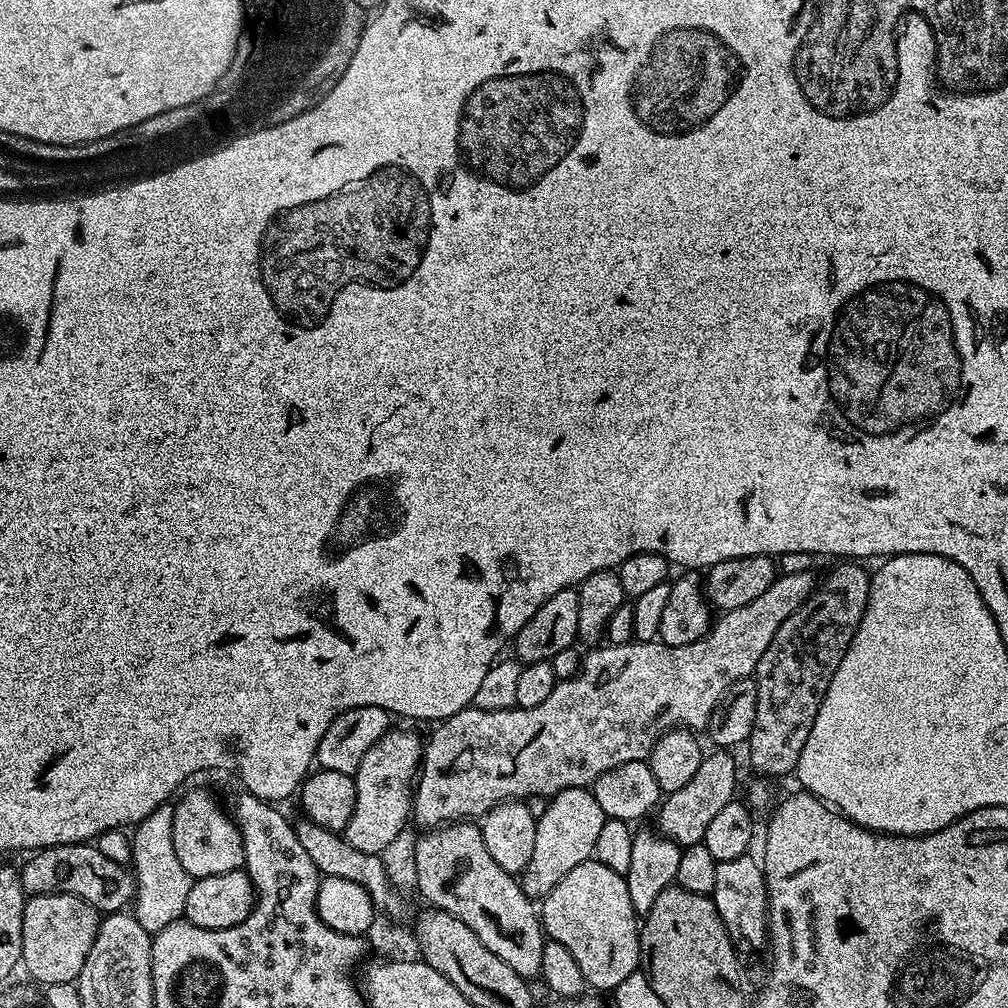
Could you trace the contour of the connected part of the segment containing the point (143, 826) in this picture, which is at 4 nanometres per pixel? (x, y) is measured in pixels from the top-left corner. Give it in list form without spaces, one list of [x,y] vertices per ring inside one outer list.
[[[161,806],[154,810],[154,814],[135,825],[130,837],[130,868],[136,878],[134,915],[143,930],[155,934],[170,926],[170,922],[183,917],[186,894],[190,894],[194,877],[186,874],[182,862],[178,862],[178,853],[174,850],[174,814],[171,807]]]

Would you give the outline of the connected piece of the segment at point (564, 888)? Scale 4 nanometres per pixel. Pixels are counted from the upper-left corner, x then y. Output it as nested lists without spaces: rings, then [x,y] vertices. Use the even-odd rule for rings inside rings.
[[[595,858],[582,862],[578,866],[574,866],[574,870],[570,870],[570,874],[566,874],[566,878],[562,878],[562,882],[558,882],[558,886],[554,886],[554,890],[550,890],[550,894],[543,897],[542,903],[538,908],[538,915],[547,939],[558,942],[562,946],[566,946],[566,950],[570,950],[571,956],[574,957],[574,962],[578,962],[578,966],[582,970],[585,985],[592,987],[593,984],[596,988],[608,988],[608,990],[614,990],[622,982],[626,982],[626,978],[630,978],[632,972],[637,971],[637,969],[641,967],[640,924],[638,923],[638,914],[630,902],[630,890],[628,889],[627,879],[625,879],[621,873],[610,870],[610,866],[602,866],[602,862],[598,862]]]

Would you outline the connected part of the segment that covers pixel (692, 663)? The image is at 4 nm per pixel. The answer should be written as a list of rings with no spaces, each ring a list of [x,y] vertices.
[[[788,572],[777,575],[776,581],[770,585],[754,602],[746,602],[746,606],[738,606],[738,610],[730,610],[723,613],[709,627],[708,632],[698,642],[690,642],[690,646],[666,646],[659,642],[642,640],[630,644],[608,644],[607,646],[596,646],[591,649],[592,652],[583,657],[580,661],[578,674],[569,680],[561,680],[550,690],[550,694],[541,702],[540,705],[533,708],[508,708],[508,709],[482,709],[469,706],[463,708],[461,712],[454,712],[448,720],[441,720],[435,725],[432,737],[427,737],[424,754],[420,758],[420,770],[414,781],[414,824],[420,827],[420,830],[431,830],[441,826],[447,826],[453,822],[468,822],[473,818],[482,818],[494,806],[504,803],[506,800],[526,800],[531,795],[542,795],[547,798],[558,795],[562,790],[567,788],[588,788],[596,783],[596,780],[602,774],[622,766],[626,762],[638,762],[639,760],[647,761],[655,746],[656,741],[660,739],[665,732],[672,729],[689,729],[700,730],[707,729],[710,718],[718,706],[720,699],[734,686],[734,682],[747,680],[755,673],[758,662],[762,654],[766,654],[766,646],[774,642],[774,634],[778,634],[778,626],[794,614],[812,597],[812,593],[817,591],[818,576],[812,572]]]

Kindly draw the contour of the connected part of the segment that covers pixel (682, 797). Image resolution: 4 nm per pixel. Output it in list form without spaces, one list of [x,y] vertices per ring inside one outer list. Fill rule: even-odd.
[[[712,750],[703,757],[701,766],[694,773],[694,778],[677,792],[667,793],[658,805],[655,813],[656,824],[661,836],[681,846],[698,844],[703,841],[706,826],[737,795],[736,793],[736,760],[731,751]]]

